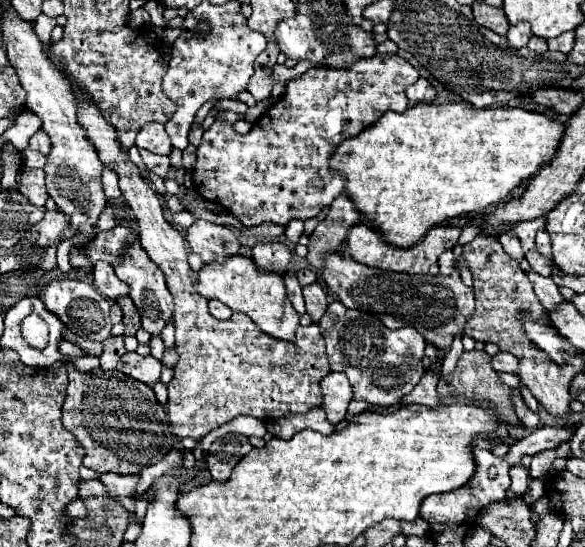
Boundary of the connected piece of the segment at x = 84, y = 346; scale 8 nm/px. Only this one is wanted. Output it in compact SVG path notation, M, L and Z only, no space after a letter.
M63 326L63 340L79 346L87 356L101 356L101 352L103 352L103 344L101 342L89 340L89 338L83 338L83 336L77 336L67 326Z

